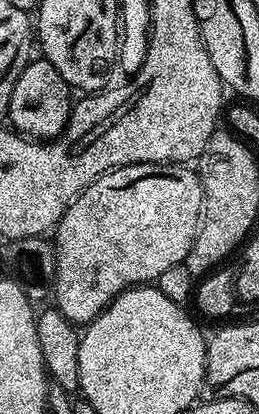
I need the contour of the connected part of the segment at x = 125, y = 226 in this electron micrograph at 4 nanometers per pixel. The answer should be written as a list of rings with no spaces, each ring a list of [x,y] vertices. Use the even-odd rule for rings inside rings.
[[[138,163],[137,165],[118,167],[117,169],[111,169],[109,173],[103,173],[98,180],[90,183],[90,187],[86,187],[86,191],[82,191],[82,195],[78,195],[78,199],[74,199],[74,203],[70,203],[70,207],[62,215],[60,222],[56,224],[54,230],[54,248],[56,250],[55,308],[59,309],[62,315],[66,315],[66,319],[70,319],[73,325],[87,327],[125,289],[159,282],[162,271],[166,271],[169,267],[175,265],[183,265],[185,259],[188,258],[188,252],[196,238],[196,230],[200,228],[200,211],[203,208],[204,192],[200,186],[200,174],[195,168],[189,167],[187,164]]]

